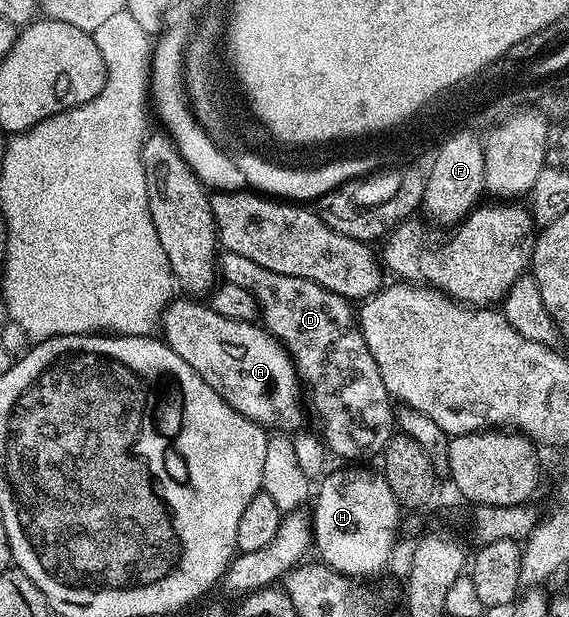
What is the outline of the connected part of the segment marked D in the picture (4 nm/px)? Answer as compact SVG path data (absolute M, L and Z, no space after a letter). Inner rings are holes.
M226 250L218 253L217 272L226 283L241 286L257 298L262 327L282 344L295 363L306 407L310 415L311 412L315 415L315 424L319 427L317 436L323 441L326 451L332 457L340 456L343 462L363 462L366 456L378 457L396 431L396 411L391 408L393 397L385 390L385 382L381 382L381 370L377 370L377 362L373 362L373 354L369 354L369 346L365 346L352 301L305 278L273 274L273 270L265 270L265 266L257 266L257 262Z

